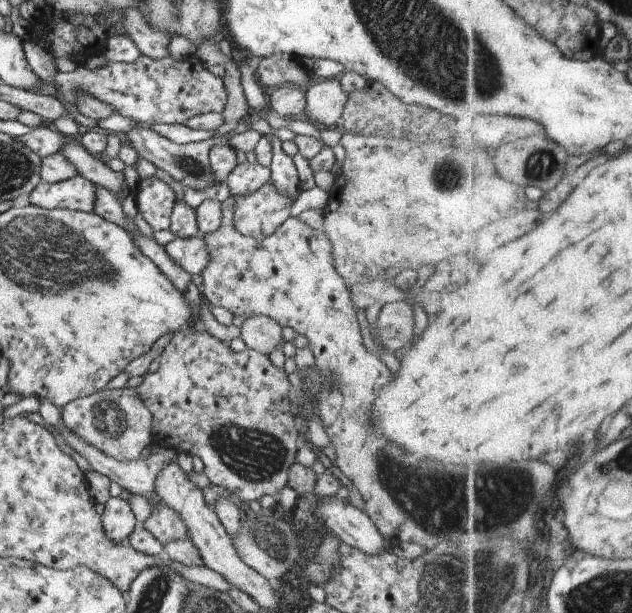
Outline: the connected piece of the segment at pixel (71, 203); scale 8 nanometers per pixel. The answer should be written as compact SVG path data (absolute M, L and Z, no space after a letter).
M74 176L53 184L41 181L28 195L28 201L47 210L65 209L92 213L94 187L96 184L82 176Z

